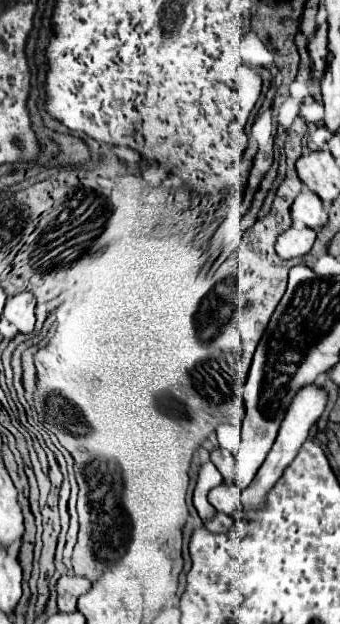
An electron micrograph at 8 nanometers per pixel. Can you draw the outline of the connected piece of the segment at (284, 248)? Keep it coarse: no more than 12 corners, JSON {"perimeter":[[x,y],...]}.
{"perimeter":[[309,228],[285,230],[275,250],[283,260],[305,256],[317,232]]}

